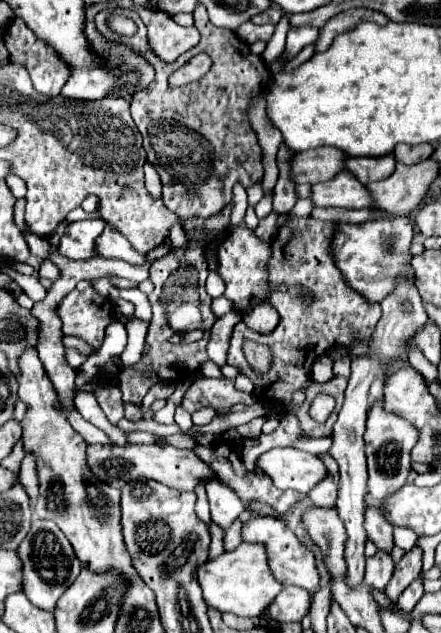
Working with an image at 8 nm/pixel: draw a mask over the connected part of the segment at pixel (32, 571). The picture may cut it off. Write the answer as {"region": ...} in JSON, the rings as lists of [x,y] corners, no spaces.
{"region":[[[35,518],[31,524],[31,530],[25,536],[25,540],[21,542],[17,554],[19,554],[19,558],[23,562],[23,570],[25,570],[25,590],[23,590],[25,596],[37,608],[55,612],[57,600],[61,598],[61,594],[69,588],[69,584],[81,570],[81,562],[75,556],[71,542],[65,538],[65,534],[61,534],[61,530],[55,526],[55,522]]]}

